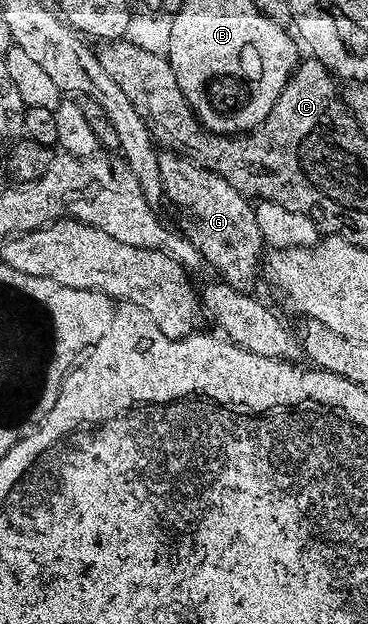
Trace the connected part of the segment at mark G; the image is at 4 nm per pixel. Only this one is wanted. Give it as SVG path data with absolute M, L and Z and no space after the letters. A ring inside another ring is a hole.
M179 153L158 154L162 192L174 205L179 205L194 220L194 230L188 233L199 258L215 269L227 285L241 290L254 272L259 272L264 257L264 242L260 223L256 223L254 205L243 193L236 191L228 179L220 179L212 171L184 159Z

